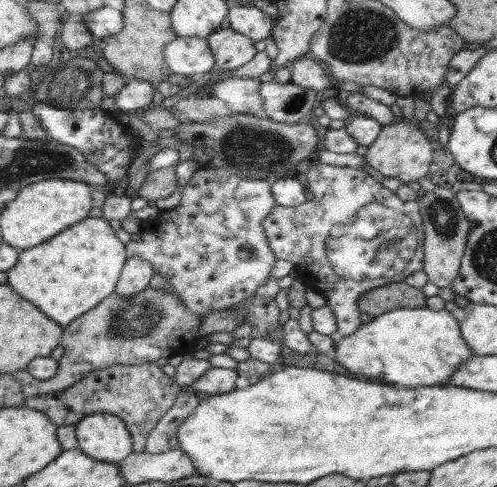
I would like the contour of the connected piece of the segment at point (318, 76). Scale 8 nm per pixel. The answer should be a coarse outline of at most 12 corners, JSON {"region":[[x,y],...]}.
{"region":[[299,59],[291,82],[315,91],[330,86],[319,59]]}

